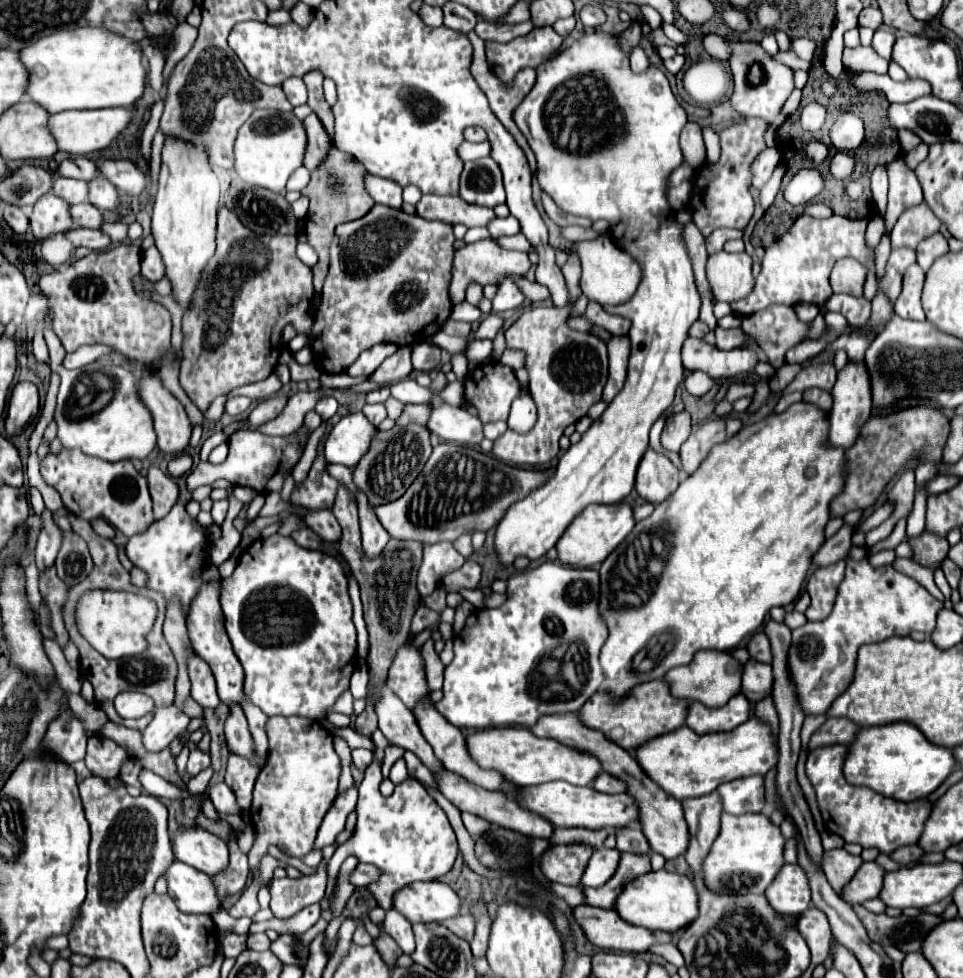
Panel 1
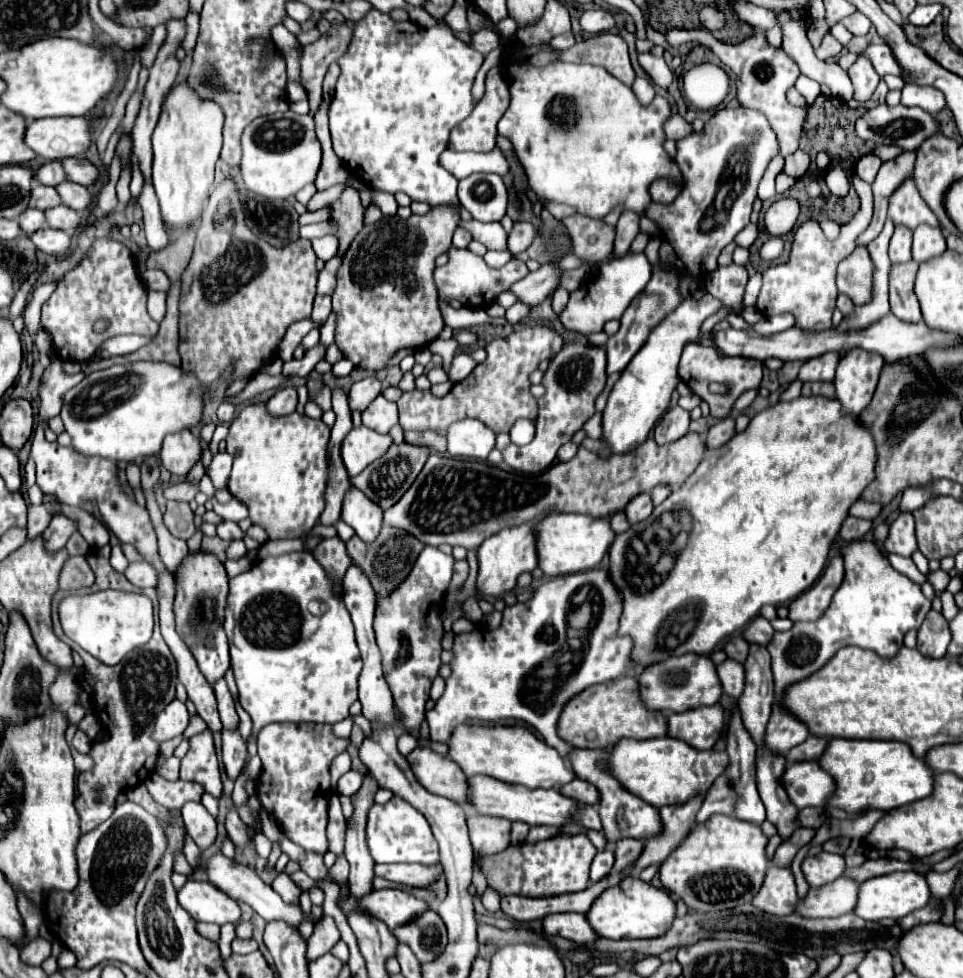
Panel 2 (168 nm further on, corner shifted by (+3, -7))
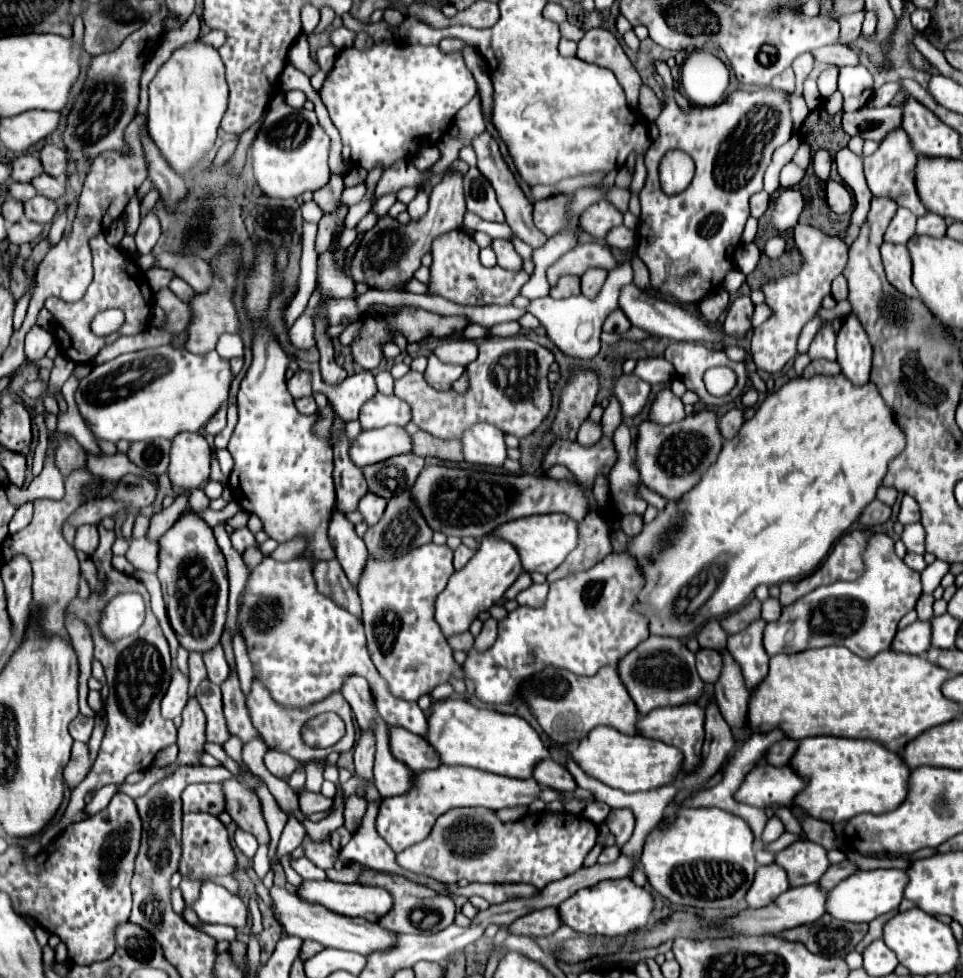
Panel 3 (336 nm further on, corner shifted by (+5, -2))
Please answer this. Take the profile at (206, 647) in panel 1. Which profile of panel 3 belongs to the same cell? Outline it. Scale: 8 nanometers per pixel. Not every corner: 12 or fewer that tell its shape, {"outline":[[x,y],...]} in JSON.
{"outline":[[192,510],[158,538],[168,620],[186,650],[220,642],[228,572]]}

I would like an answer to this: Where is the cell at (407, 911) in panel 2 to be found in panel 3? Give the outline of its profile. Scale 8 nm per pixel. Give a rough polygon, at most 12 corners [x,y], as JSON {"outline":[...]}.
{"outline":[[304,880],[298,896],[376,922],[392,908],[384,888]]}

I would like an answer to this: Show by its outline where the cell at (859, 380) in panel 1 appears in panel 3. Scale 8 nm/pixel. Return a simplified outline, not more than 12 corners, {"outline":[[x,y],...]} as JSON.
{"outline":[[852,312],[836,350],[842,374],[856,386],[870,380],[872,346]]}

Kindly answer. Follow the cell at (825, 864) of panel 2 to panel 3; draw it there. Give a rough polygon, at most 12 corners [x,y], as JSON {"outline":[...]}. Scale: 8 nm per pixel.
{"outline":[[810,840],[780,850],[774,862],[792,888],[816,884],[830,866],[826,850]]}

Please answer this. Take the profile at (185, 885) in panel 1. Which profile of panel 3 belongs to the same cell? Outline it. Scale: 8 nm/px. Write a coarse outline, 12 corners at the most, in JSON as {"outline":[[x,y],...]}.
{"outline":[[202,884],[202,922],[244,928],[248,908],[224,886]]}

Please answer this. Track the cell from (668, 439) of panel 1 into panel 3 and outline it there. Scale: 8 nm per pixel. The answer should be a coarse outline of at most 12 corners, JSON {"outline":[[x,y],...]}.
{"outline":[[670,388],[656,394],[650,420],[672,424],[684,418],[684,404]]}

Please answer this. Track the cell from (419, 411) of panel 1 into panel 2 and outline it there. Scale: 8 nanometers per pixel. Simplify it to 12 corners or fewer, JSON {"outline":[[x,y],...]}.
{"outline":[[404,431],[412,445],[446,453],[446,437],[436,431]]}

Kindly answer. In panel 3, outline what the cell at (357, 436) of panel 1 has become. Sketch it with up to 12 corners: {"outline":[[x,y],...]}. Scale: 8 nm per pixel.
{"outline":[[400,426],[362,432],[350,458],[362,468],[412,452]]}

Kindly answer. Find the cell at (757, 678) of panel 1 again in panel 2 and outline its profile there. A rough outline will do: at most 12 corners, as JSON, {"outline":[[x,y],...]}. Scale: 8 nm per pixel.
{"outline":[[726,659],[718,669],[724,693],[738,699],[746,673],[744,665]]}

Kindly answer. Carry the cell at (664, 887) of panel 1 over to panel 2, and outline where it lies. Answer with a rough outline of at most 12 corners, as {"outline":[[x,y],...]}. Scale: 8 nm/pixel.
{"outline":[[626,877],[586,913],[606,939],[662,937],[668,891]]}

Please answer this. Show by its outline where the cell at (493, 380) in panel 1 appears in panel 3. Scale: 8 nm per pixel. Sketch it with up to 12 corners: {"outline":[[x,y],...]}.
{"outline":[[488,338],[464,396],[394,382],[412,422],[442,440],[488,422],[532,434],[552,410],[552,352]]}

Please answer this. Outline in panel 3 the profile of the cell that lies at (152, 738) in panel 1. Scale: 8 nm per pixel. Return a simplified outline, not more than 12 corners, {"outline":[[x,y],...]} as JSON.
{"outline":[[176,668],[162,698],[162,716],[180,716],[188,700],[188,678]]}

